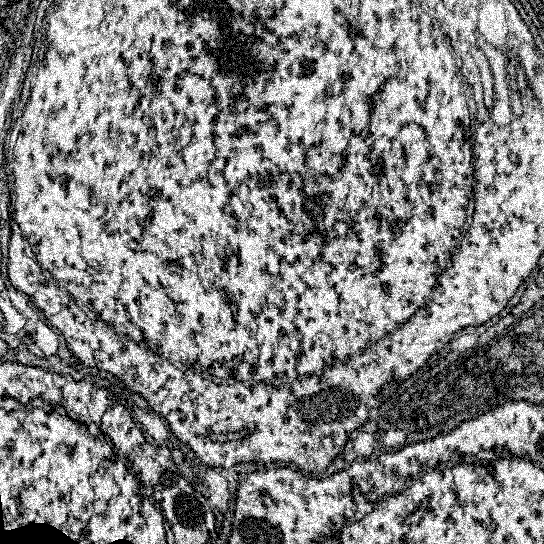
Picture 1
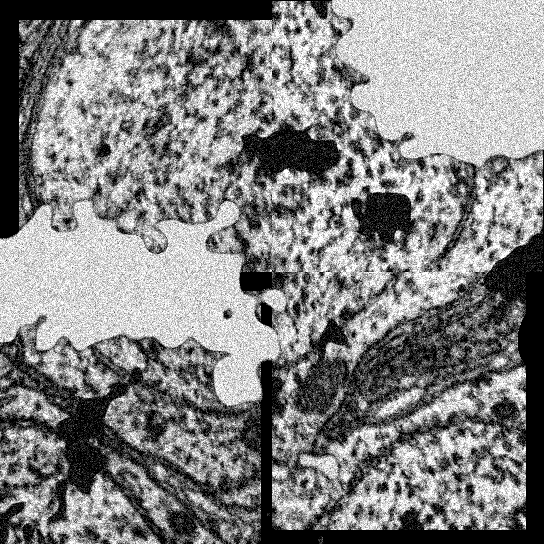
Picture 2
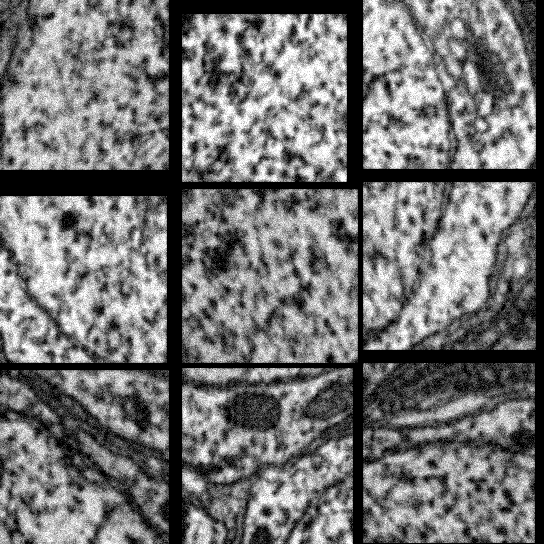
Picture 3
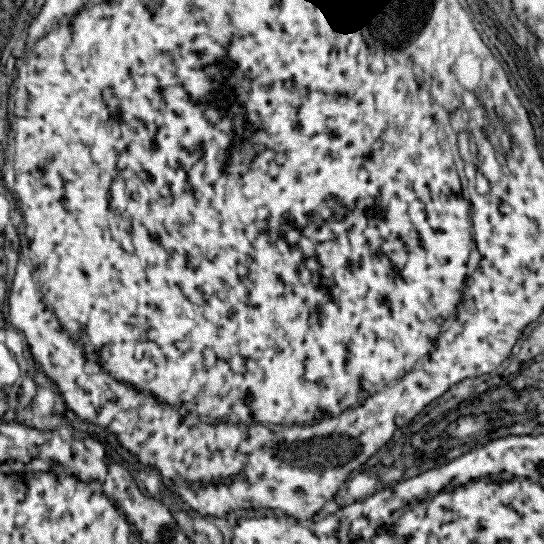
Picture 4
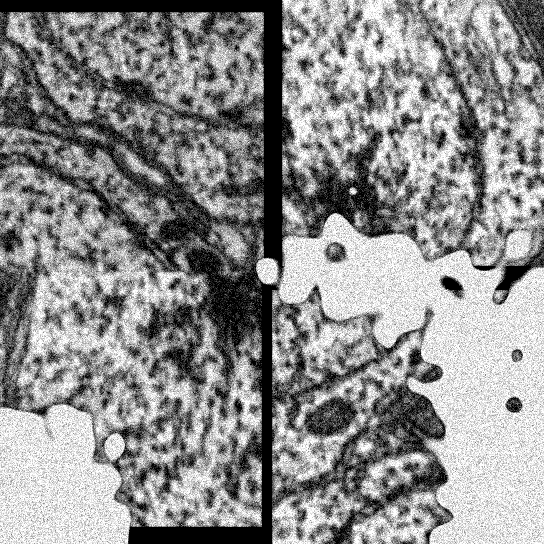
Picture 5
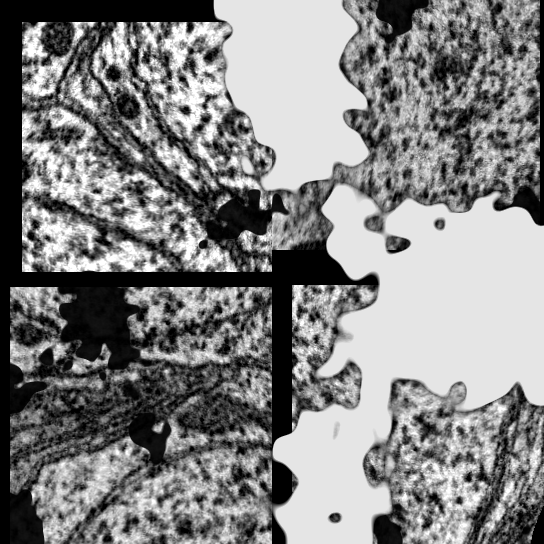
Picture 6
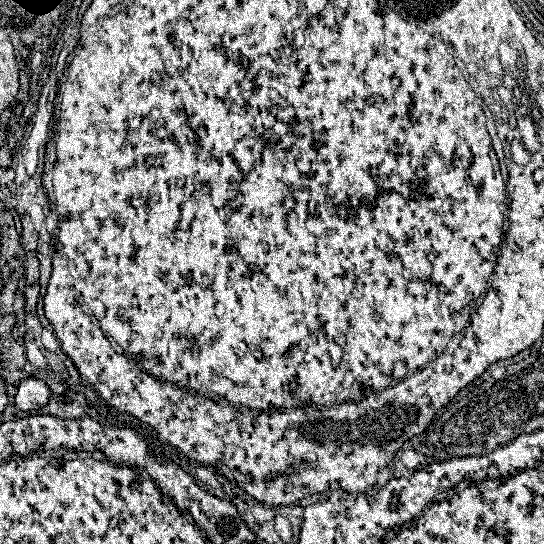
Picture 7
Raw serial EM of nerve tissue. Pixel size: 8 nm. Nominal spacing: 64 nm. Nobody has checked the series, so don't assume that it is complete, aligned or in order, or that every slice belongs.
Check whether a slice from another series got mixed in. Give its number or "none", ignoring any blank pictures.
none

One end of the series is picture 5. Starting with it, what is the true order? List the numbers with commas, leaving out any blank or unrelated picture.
5, 1, 4, 7, 6, 2, 3

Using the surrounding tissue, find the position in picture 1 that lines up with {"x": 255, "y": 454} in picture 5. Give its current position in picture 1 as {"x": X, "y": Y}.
{"x": 257, "y": 183}

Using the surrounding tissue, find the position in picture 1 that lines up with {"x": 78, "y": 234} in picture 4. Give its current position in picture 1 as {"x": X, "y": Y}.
{"x": 68, "y": 209}

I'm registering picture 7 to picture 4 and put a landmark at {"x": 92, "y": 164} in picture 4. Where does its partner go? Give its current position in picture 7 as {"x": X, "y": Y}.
{"x": 135, "y": 161}

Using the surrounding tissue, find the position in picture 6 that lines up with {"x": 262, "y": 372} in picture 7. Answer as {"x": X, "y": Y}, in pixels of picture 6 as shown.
{"x": 39, "y": 237}

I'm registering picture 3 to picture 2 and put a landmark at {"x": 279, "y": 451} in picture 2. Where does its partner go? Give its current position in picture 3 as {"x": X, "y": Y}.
{"x": 276, "y": 453}

